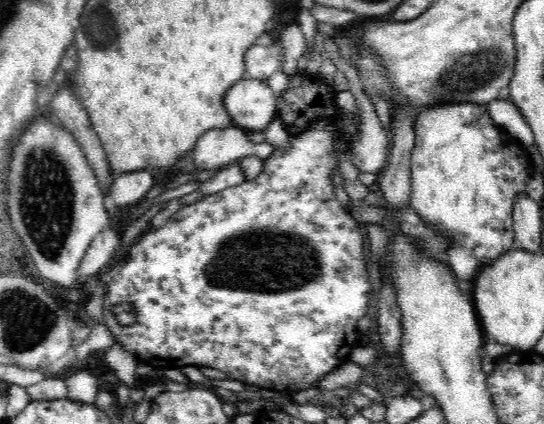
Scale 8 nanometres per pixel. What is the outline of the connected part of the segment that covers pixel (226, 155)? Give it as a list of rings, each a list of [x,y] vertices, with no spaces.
[[[235,124],[225,128],[209,129],[195,145],[193,162],[199,171],[213,170],[243,157],[256,156],[265,160],[274,150],[269,143],[249,140],[249,131]]]

